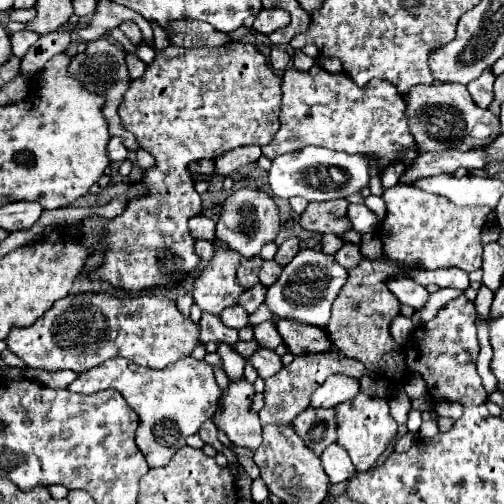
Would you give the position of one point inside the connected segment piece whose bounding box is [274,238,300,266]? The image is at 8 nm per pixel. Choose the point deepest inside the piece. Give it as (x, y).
(287, 251)

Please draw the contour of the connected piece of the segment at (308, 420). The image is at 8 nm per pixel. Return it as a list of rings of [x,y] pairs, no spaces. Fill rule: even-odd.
[[[308,406],[304,412],[296,416],[292,422],[296,434],[304,440],[316,456],[324,452],[324,448],[336,442],[336,410],[334,408],[312,408]]]

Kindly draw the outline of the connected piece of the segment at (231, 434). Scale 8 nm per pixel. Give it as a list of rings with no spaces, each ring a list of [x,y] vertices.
[[[246,378],[230,380],[228,388],[218,400],[218,410],[212,422],[222,430],[236,446],[246,446],[256,450],[262,442],[262,426],[258,414],[252,410],[254,384]]]

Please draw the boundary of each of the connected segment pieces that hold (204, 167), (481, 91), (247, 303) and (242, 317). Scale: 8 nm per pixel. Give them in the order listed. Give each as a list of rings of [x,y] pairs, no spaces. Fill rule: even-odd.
[[[212,160],[192,162],[192,164],[190,164],[190,168],[192,168],[192,172],[196,172],[196,174],[200,174],[200,176],[212,176],[212,174],[216,172],[216,168],[214,168],[214,162],[212,162]]]
[[[486,68],[480,78],[472,80],[472,84],[468,84],[468,92],[470,92],[472,100],[474,100],[480,108],[488,108],[488,104],[492,102],[492,98],[494,98],[494,94],[492,94],[492,84],[494,84],[494,74],[492,74],[490,68]]]
[[[258,282],[256,286],[248,288],[248,290],[244,292],[244,296],[240,296],[240,306],[242,306],[248,314],[252,314],[252,312],[256,312],[258,306],[264,302],[264,296],[266,296],[266,286]]]
[[[232,306],[232,308],[226,308],[222,314],[220,314],[222,322],[226,326],[235,328],[237,330],[245,327],[248,324],[248,314],[240,308],[240,306]]]

